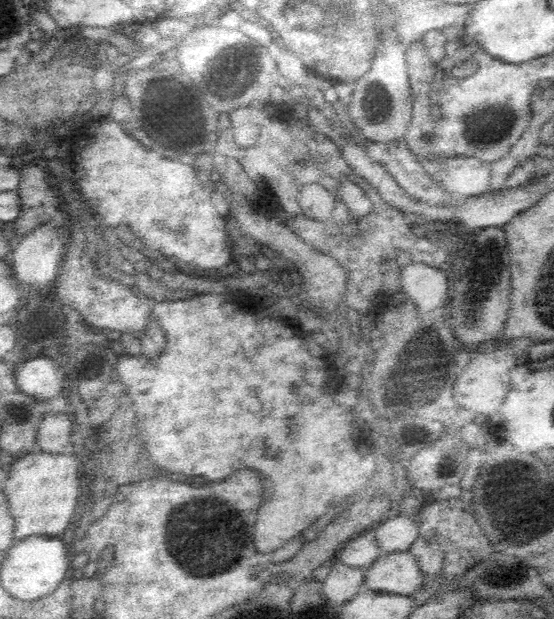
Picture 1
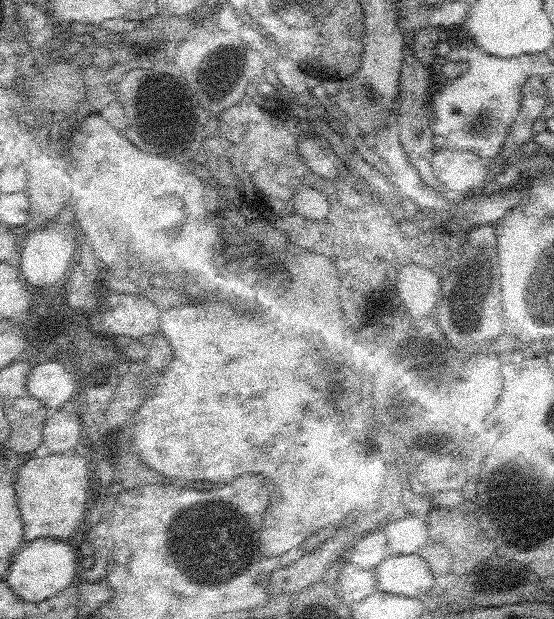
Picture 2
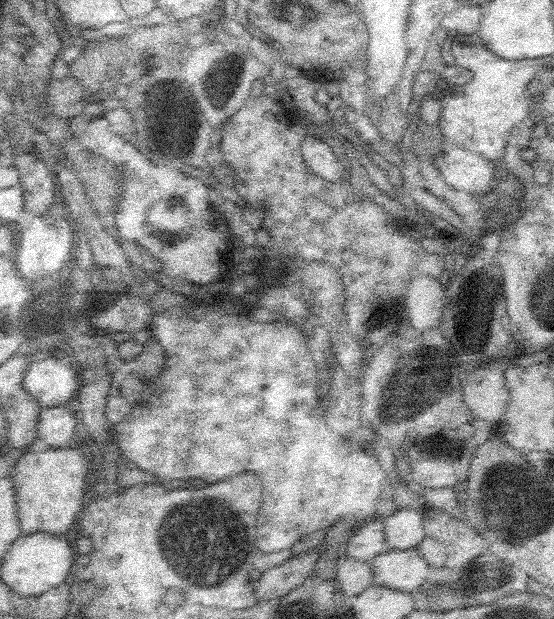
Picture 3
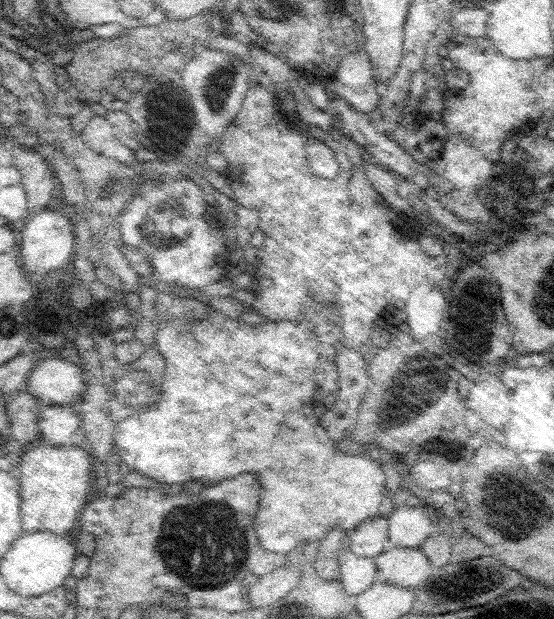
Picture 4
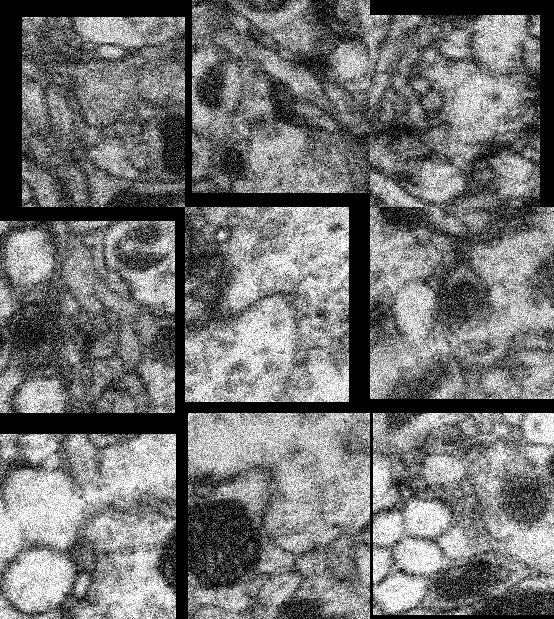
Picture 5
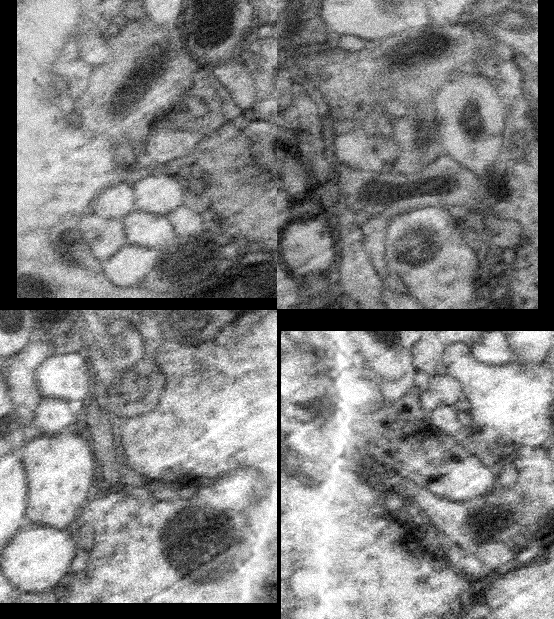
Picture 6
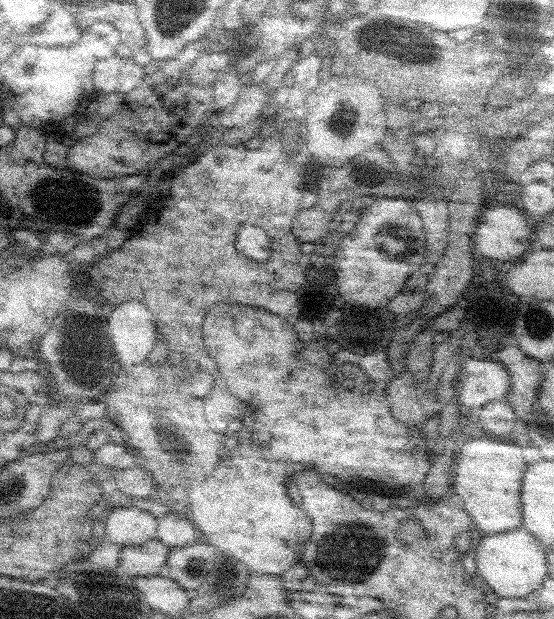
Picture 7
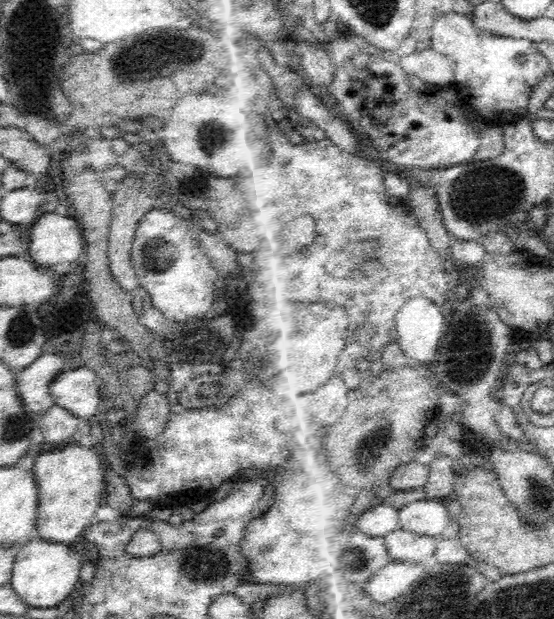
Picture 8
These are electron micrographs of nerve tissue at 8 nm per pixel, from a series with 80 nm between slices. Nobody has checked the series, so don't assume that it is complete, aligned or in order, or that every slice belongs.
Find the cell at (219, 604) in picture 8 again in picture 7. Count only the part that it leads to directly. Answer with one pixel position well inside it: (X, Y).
(310, 605)

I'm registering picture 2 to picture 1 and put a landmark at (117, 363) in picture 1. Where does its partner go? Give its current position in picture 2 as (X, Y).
(124, 367)

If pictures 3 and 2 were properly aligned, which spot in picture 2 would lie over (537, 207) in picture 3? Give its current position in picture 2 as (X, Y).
(530, 203)

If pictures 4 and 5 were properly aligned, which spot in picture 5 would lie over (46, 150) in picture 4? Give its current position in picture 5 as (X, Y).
(57, 170)

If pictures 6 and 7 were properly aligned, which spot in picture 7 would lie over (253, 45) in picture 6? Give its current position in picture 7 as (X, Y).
(41, 377)

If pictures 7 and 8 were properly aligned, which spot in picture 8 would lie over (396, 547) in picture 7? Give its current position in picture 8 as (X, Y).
(159, 556)

